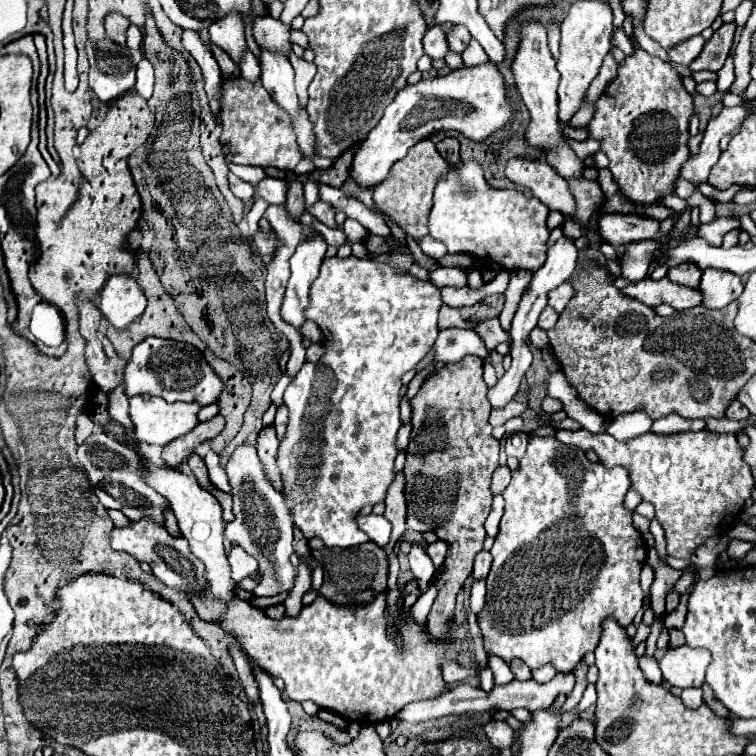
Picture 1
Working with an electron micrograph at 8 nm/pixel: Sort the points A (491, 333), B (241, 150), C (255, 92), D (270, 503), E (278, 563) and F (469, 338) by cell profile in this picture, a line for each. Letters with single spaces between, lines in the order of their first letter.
A
B C
D E
F

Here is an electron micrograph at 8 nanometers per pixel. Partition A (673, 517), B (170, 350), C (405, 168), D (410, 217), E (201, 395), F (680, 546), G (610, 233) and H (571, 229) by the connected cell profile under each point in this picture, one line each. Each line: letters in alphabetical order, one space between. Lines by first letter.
A F
B E
C D
G
H

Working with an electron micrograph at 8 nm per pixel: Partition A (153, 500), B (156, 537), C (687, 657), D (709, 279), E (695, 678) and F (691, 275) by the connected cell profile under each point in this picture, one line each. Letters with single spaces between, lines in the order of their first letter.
A
B
C E
D
F

